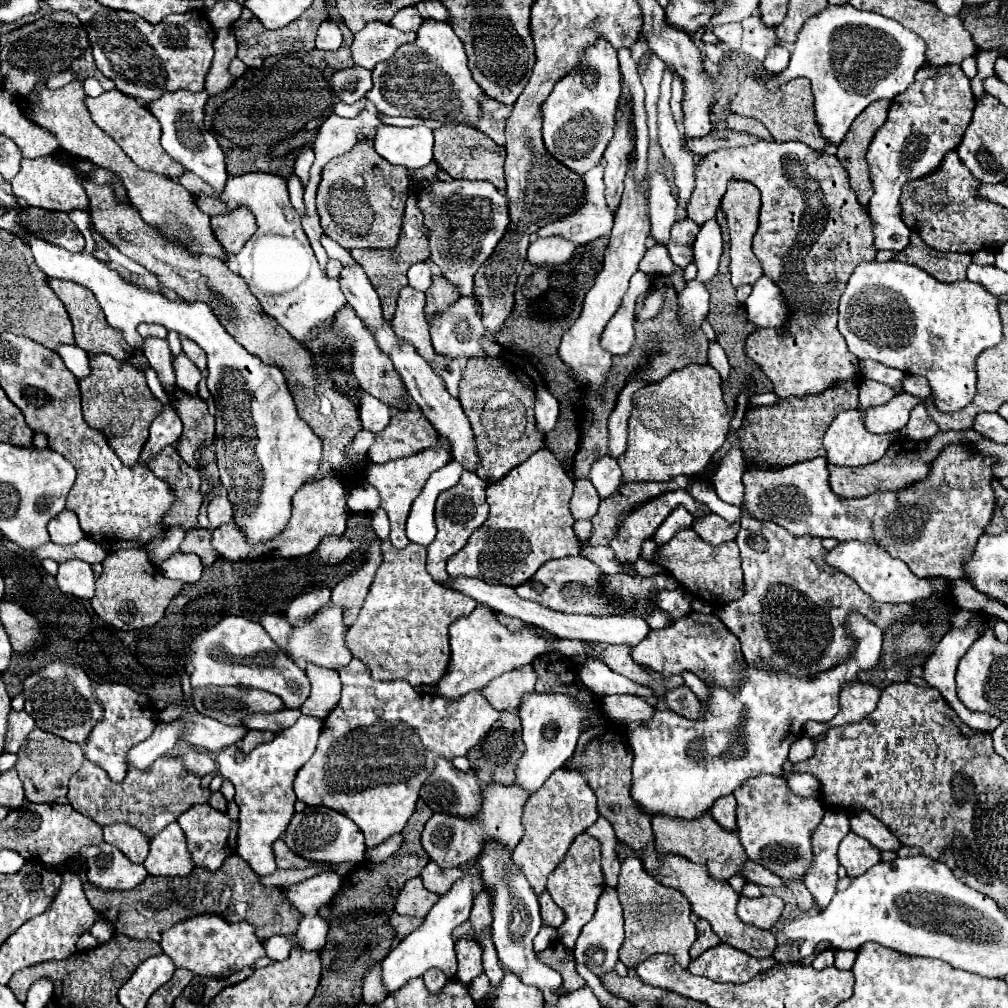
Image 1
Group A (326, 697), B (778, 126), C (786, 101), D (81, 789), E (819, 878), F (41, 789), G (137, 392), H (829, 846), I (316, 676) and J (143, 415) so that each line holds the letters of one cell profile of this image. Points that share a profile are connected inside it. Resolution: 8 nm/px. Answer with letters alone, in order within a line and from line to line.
A I
B C
D
E H
F
G J

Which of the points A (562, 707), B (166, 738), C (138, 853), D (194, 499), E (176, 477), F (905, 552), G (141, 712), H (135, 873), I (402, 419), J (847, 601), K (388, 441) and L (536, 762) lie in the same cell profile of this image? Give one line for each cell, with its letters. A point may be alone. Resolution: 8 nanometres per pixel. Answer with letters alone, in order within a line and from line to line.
A L
B
C
D E
F
G
H
I K
J

